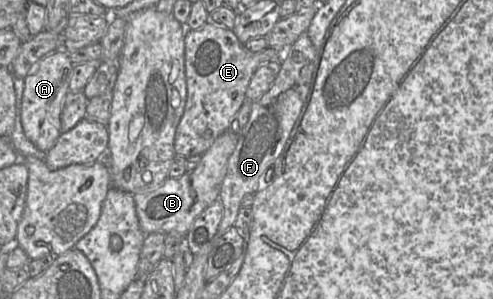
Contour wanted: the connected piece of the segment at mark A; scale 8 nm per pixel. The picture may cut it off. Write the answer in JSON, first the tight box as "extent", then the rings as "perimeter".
{"extent":[20,48,74,152],"perimeter":[[[60,48],[42,58],[24,78],[20,118],[26,137],[42,152],[48,152],[61,132],[61,113],[74,64]]]}

